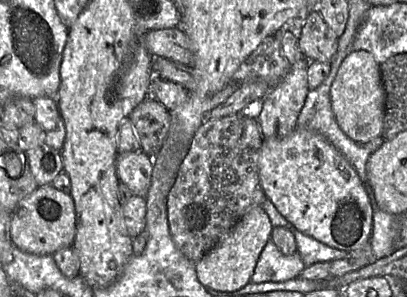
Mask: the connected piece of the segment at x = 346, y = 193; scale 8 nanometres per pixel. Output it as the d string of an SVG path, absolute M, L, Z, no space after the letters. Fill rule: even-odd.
M296 128L284 138L263 139L258 168L265 196L300 232L347 252L370 242L373 210L364 184L350 162L320 134Z

